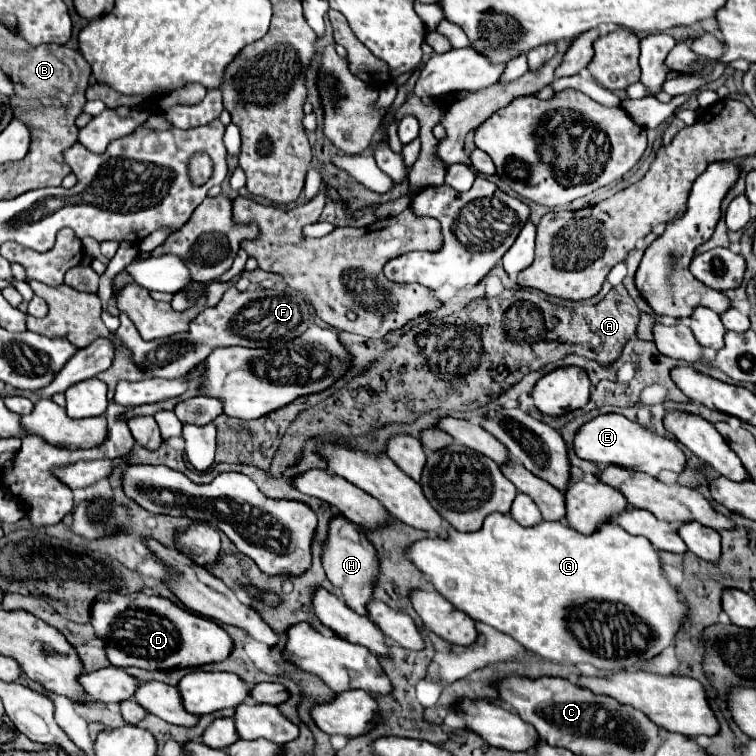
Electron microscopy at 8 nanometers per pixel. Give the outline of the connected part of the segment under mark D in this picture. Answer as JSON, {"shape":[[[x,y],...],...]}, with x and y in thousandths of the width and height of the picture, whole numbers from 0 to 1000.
{"shape":[[[131,783],[120,804],[120,825],[128,844],[139,849],[142,873],[155,884],[261,884],[298,873],[308,857],[303,839],[282,820],[242,807],[224,791],[197,788],[192,783]]]}

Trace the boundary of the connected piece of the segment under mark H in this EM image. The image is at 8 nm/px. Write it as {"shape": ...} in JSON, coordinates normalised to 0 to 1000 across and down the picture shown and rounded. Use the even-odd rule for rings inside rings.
{"shape":[[[440,685],[435,690],[433,712],[427,717],[427,751],[440,775],[448,775],[454,783],[454,791],[462,804],[467,804],[472,812],[485,812],[483,799],[491,794],[493,770],[499,765],[499,733],[493,720],[483,712],[480,701],[467,693],[459,685]]]}

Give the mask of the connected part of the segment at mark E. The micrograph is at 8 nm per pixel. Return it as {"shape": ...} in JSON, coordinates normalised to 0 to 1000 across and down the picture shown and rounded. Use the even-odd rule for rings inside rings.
{"shape":[[[792,548],[790,553],[774,558],[758,579],[758,595],[766,606],[782,608],[792,619],[813,614],[813,616],[856,624],[858,630],[869,630],[874,622],[901,624],[906,616],[906,603],[888,579],[869,577],[856,566],[829,556],[821,548]]]}

